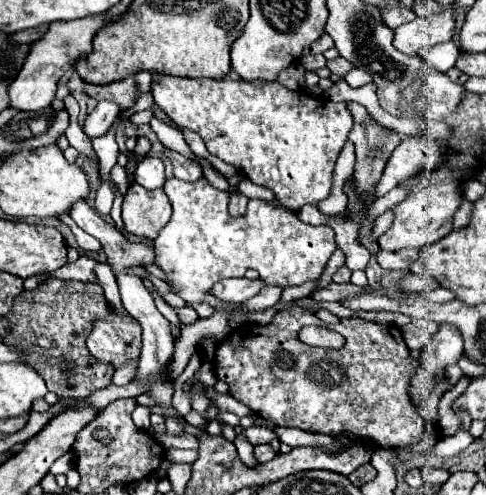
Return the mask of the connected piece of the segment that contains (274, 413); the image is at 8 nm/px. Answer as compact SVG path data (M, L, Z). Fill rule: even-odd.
M288 308L278 312L270 324L244 324L232 330L232 334L222 340L216 348L214 374L228 384L228 394L238 402L246 404L258 416L278 424L300 428L308 432L350 432L360 440L380 446L406 446L420 440L428 422L422 418L420 408L410 402L408 386L412 374L418 370L418 360L412 360L400 330L394 324L376 324L362 318L340 320L338 324L324 324L316 314L302 308ZM304 324L326 326L340 332L346 338L342 350L310 348L298 340L298 330Z

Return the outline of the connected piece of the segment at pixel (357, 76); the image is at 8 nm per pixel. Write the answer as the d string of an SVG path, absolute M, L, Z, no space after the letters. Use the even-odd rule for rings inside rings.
M354 68L354 70L350 70L350 72L346 74L346 82L350 84L352 88L358 88L358 86L364 86L364 84L372 82L372 76L370 76L368 72L364 72L364 70Z

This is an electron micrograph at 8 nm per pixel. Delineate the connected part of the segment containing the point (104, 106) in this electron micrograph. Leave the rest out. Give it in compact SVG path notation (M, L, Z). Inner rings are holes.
M100 100L98 106L86 116L82 130L86 132L88 138L104 136L110 130L110 126L114 124L118 112L120 112L120 108L116 104L110 104L110 100Z

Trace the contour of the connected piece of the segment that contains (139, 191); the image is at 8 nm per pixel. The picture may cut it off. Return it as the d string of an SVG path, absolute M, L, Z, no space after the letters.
M132 184L122 204L122 220L130 234L154 240L170 220L170 202L164 190L146 190L140 184Z

